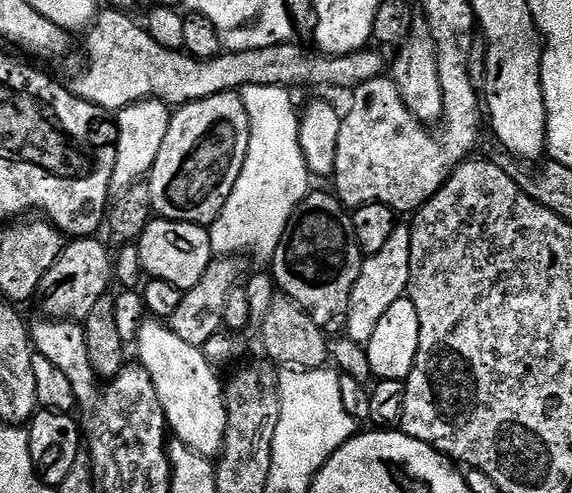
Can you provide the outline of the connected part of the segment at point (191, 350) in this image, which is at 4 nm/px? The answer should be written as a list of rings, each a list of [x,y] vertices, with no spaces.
[[[155,318],[145,319],[140,328],[139,348],[138,363],[150,374],[154,390],[158,390],[171,435],[198,454],[219,457],[224,449],[228,406],[224,403],[225,385],[216,377],[217,369],[201,349],[190,346],[190,342],[182,342],[167,323]]]

